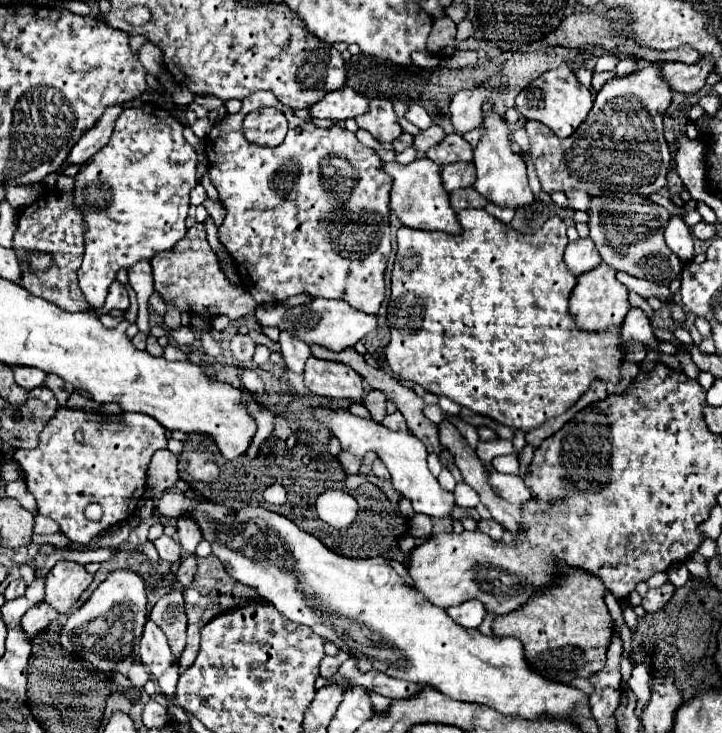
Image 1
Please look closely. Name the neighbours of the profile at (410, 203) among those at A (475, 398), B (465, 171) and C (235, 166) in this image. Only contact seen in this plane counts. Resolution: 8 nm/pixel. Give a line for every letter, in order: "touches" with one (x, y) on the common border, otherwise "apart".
A: touches (439, 230)
B: touches (441, 181)
C: touches (391, 185)

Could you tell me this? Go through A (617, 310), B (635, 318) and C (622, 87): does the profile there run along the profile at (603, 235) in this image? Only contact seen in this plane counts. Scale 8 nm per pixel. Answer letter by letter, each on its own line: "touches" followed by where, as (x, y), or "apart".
A: touches (609, 265)
B: apart
C: touches (619, 195)

